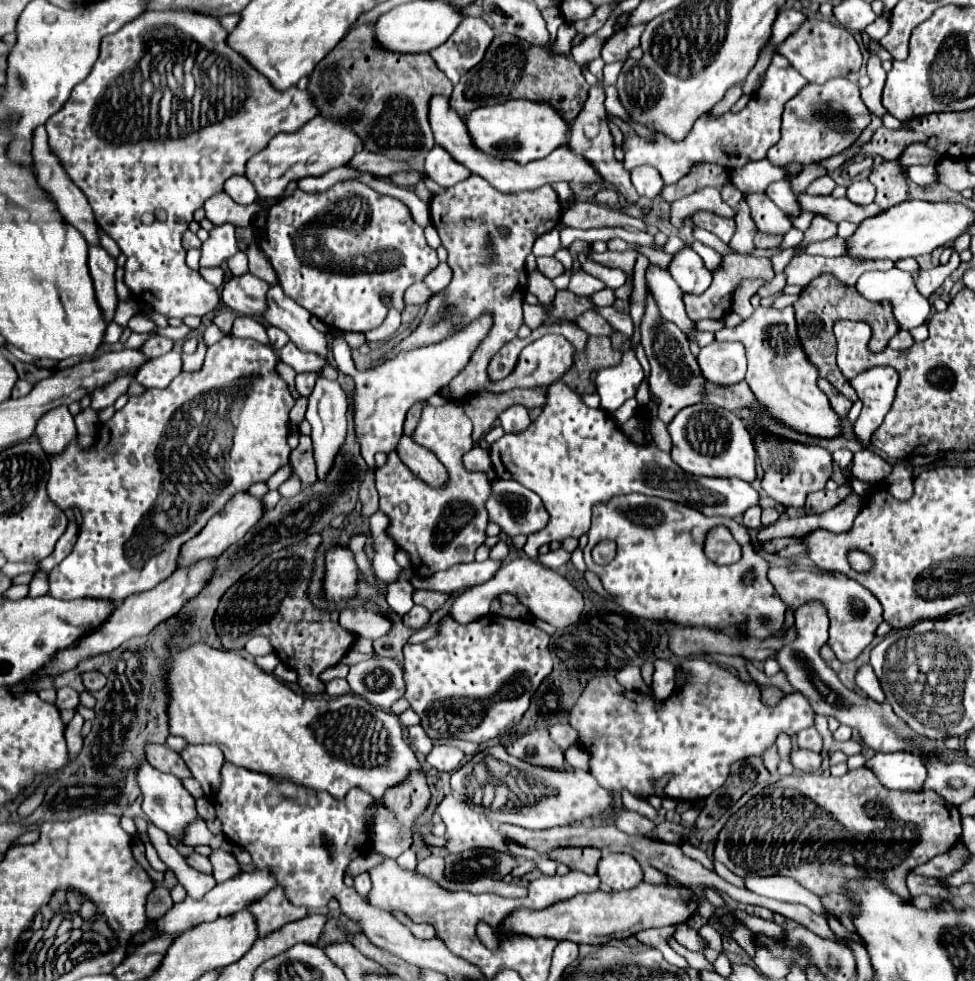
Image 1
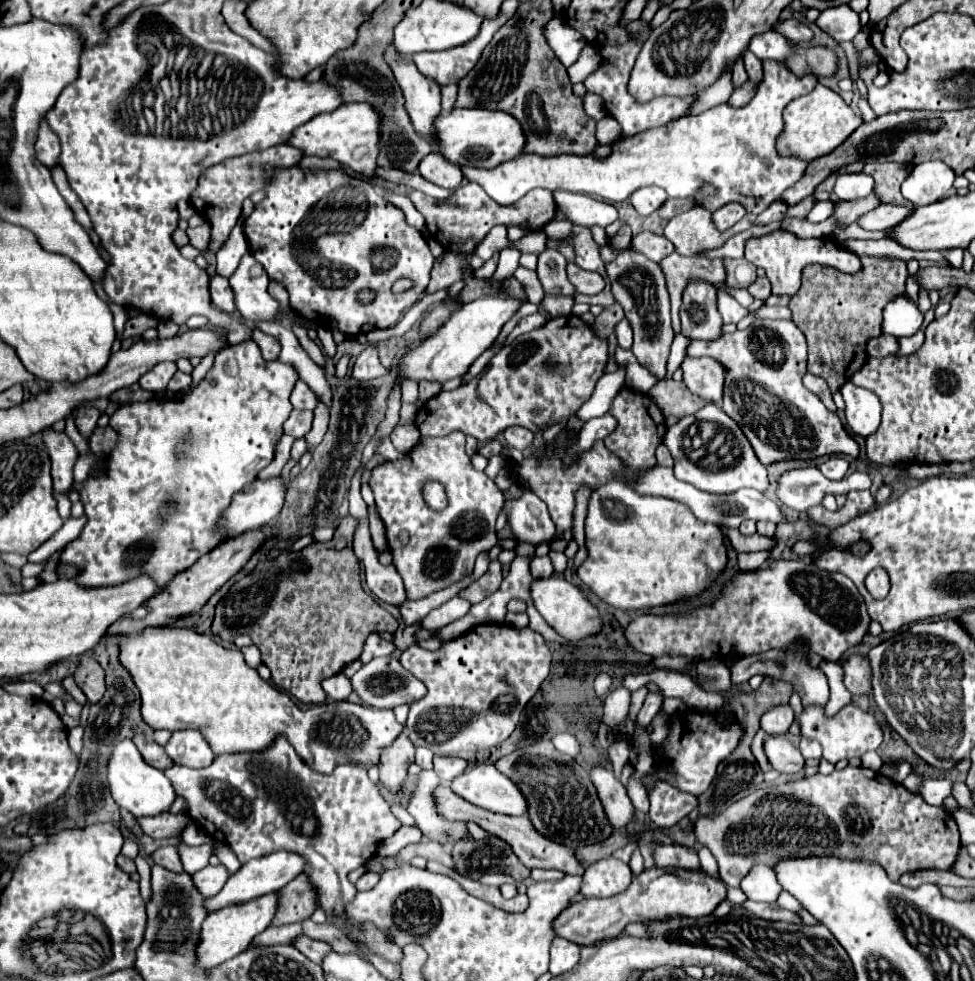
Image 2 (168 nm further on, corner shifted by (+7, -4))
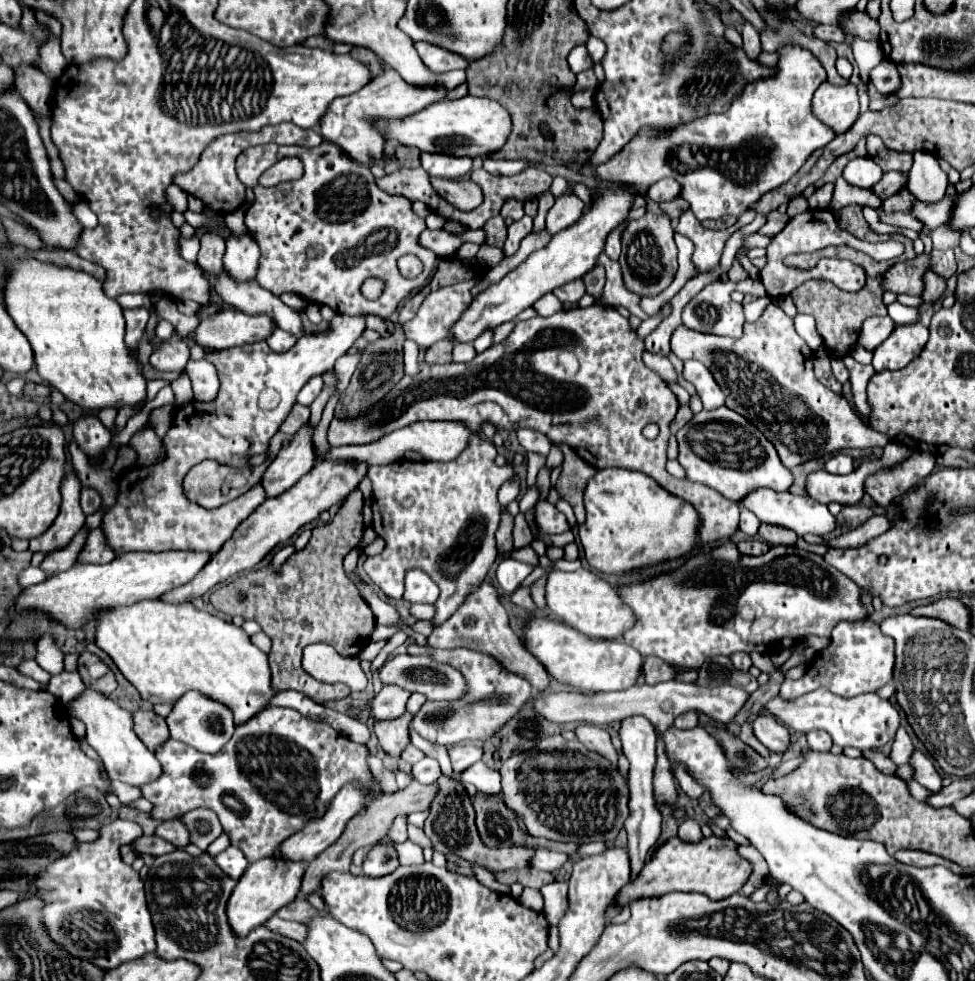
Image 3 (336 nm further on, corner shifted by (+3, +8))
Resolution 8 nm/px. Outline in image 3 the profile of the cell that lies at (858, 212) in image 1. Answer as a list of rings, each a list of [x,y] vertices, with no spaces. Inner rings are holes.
[[[943,198],[941,202],[921,202],[915,200],[913,206],[909,208],[909,214],[913,214],[927,230],[933,230],[937,226],[943,226],[949,220],[949,210],[953,208],[951,198]]]

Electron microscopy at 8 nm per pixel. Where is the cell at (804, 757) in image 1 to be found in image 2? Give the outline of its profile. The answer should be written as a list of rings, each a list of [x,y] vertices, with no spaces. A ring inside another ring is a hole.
[[[767,736],[763,748],[771,766],[781,774],[795,776],[805,768],[805,760],[801,758],[799,748],[795,748],[785,736]]]

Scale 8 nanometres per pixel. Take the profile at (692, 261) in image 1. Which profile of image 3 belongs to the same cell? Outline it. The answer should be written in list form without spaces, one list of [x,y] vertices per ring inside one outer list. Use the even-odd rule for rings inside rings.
[[[715,280],[705,286],[685,308],[683,324],[697,332],[709,332],[729,338],[743,334],[743,308],[731,300],[735,284],[731,280]]]

